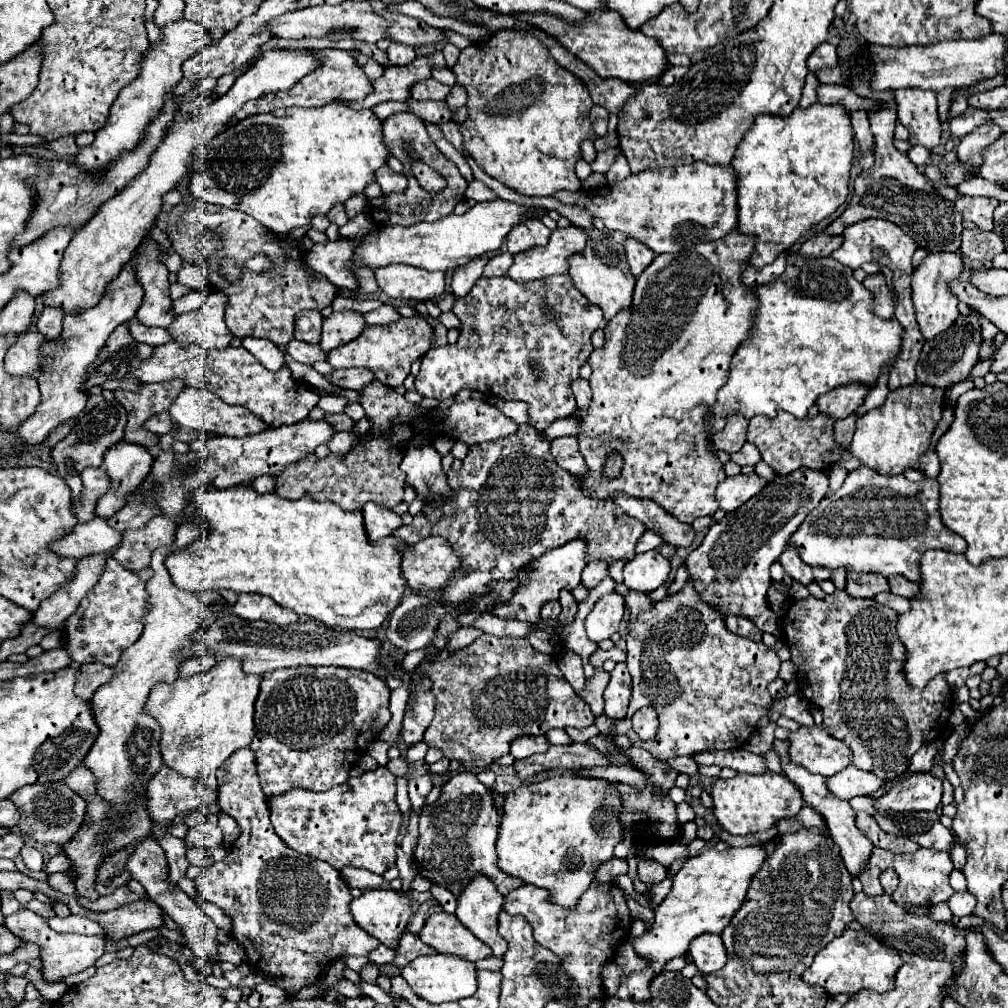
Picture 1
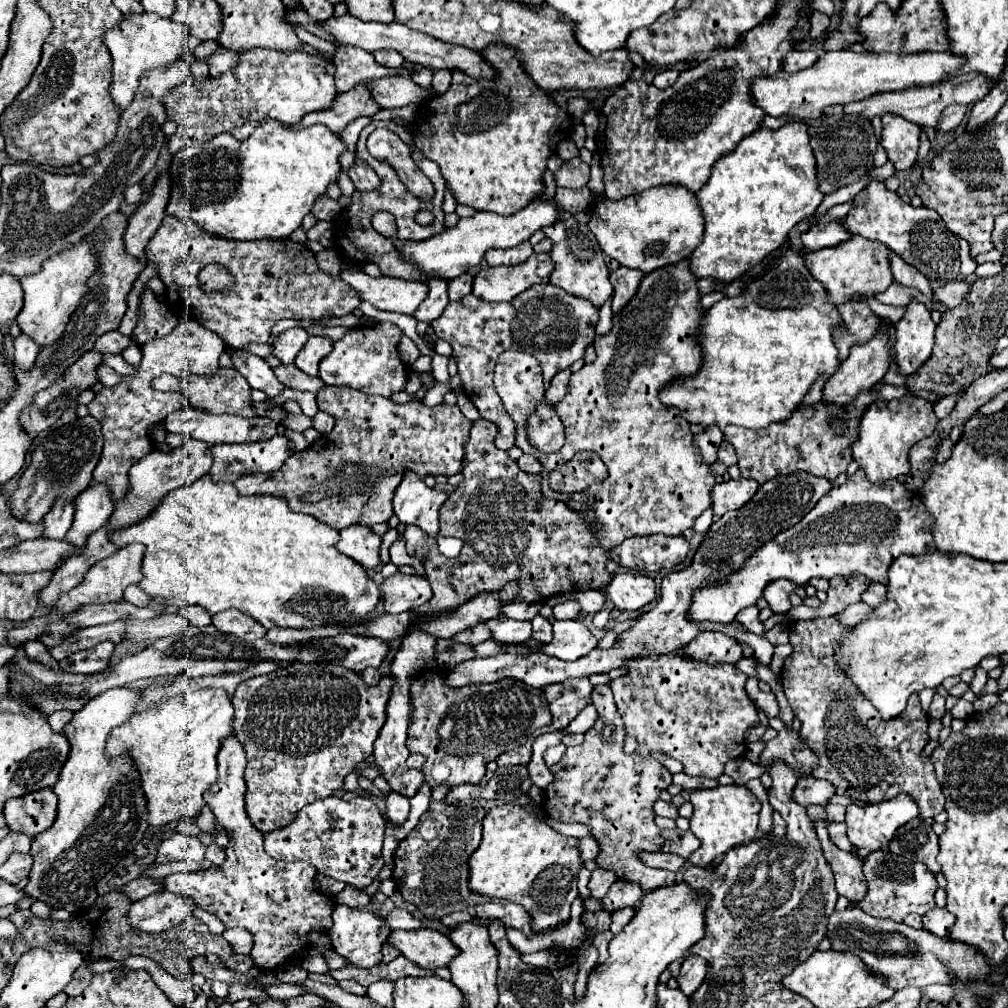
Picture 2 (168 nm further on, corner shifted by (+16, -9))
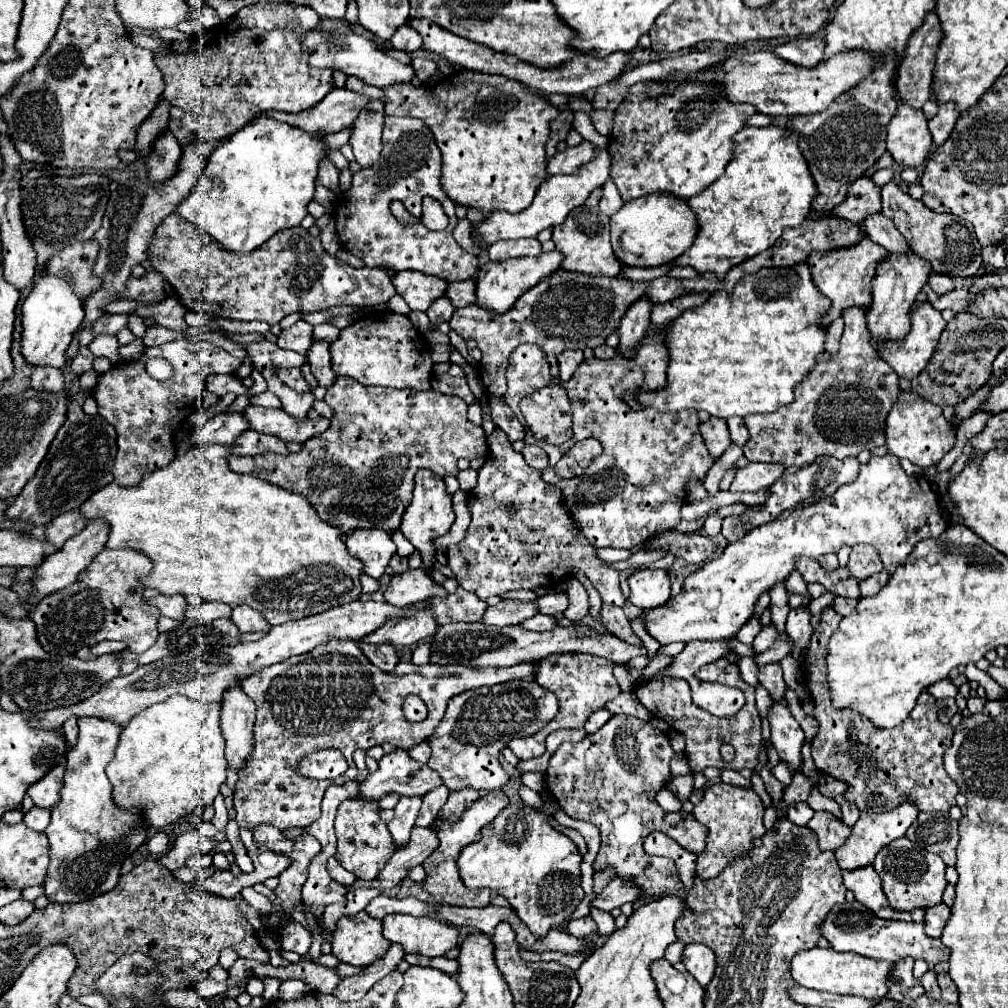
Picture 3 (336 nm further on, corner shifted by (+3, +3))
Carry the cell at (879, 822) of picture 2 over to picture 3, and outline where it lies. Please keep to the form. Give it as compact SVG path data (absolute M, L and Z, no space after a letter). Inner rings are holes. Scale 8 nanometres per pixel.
M901 803L899 807L895 807L889 813L881 813L881 815L861 815L859 821L853 825L851 837L835 851L837 855L837 863L843 871L855 871L861 867L867 867L873 863L873 859L877 857L877 853L889 845L891 841L899 839L905 835L905 831L909 829L909 825L917 819L917 807L913 807L913 803Z

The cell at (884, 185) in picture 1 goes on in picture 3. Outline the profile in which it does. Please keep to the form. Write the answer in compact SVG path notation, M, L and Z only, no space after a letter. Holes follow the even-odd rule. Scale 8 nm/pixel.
M887 183L881 189L881 199L883 199L883 209L881 213L897 225L905 241L913 247L917 255L927 259L937 273L947 273L953 277L975 277L975 273L981 269L983 259L981 259L981 245L977 241L975 229L969 221L955 217L951 213L933 213L929 211L921 201L909 197L903 193L895 183Z

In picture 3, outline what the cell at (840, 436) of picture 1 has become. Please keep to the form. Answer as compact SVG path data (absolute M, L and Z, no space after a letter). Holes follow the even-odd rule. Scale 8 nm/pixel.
M867 237L861 243L857 243L857 247L851 247L849 251L829 251L829 255L821 255L819 251L815 251L813 255L809 255L807 263L811 267L813 283L827 299L831 299L831 309L819 321L821 329L827 329L849 307L869 307L871 305L871 279L875 275L877 263L885 259L885 255L887 251Z

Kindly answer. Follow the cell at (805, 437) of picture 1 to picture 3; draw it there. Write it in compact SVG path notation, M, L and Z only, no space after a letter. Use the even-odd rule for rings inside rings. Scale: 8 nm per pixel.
M853 307L845 311L845 331L841 337L841 347L835 355L821 353L817 357L817 363L813 369L809 369L809 375L795 385L795 401L779 407L773 413L765 415L747 415L745 421L749 421L749 439L741 447L743 455L751 463L781 463L785 467L803 467L813 463L821 455L831 455L837 459L845 457L857 457L863 449L875 449L879 445L885 445L885 419L897 401L899 395L899 377L895 371L879 357L875 347L871 345L871 335L865 323L865 309Z

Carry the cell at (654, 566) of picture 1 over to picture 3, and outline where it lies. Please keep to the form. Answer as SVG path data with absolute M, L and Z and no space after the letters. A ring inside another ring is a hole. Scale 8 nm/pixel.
M643 569L629 577L629 601L639 609L653 609L671 597L671 585L663 569Z

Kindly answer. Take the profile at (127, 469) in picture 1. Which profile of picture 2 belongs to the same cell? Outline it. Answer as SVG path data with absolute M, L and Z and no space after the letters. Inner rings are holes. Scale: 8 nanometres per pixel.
M92 481L92 485L74 499L74 505L76 505L74 523L66 533L66 539L70 543L76 543L76 553L80 553L80 549L86 545L88 535L92 535L96 529L106 525L114 511L110 487Z

